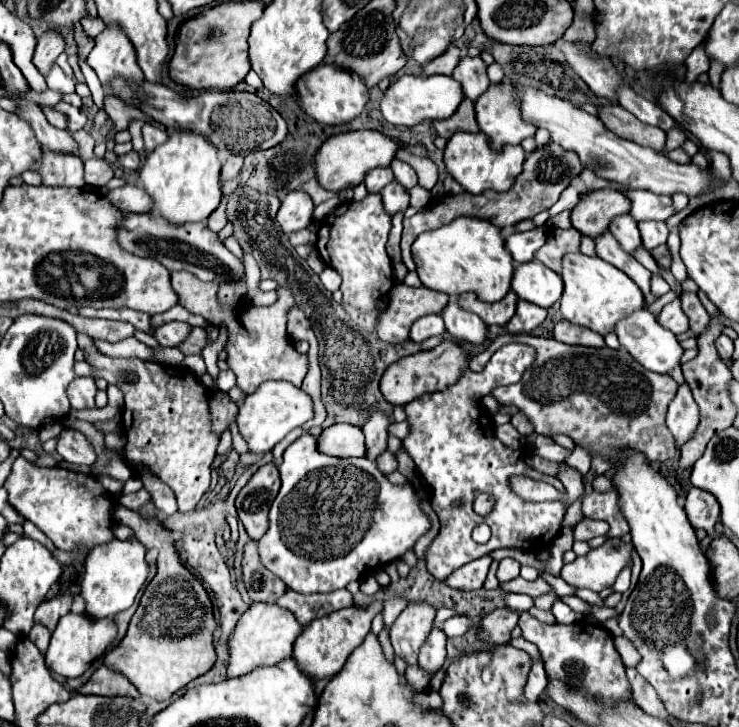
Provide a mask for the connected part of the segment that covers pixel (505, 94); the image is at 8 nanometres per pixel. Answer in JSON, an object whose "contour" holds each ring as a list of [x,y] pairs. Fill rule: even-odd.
{"contour":[[[507,79],[491,85],[475,101],[475,113],[481,131],[491,139],[495,149],[501,149],[503,145],[519,145],[537,131],[535,125],[523,121],[517,87]]]}

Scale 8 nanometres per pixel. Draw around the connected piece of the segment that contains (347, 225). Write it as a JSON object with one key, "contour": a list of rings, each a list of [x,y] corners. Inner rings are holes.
{"contour":[[[369,193],[361,201],[341,203],[323,219],[323,227],[327,229],[327,239],[319,241],[317,249],[323,263],[337,271],[343,279],[339,287],[343,293],[343,303],[359,309],[361,313],[371,313],[373,309],[377,309],[377,299],[393,287],[391,259],[385,251],[391,217],[383,211],[381,195]]]}

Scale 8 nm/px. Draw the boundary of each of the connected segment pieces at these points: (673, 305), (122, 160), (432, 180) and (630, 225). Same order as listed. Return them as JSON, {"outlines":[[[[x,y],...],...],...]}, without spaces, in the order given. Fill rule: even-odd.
{"outlines":[[[[679,297],[673,299],[671,303],[667,303],[667,305],[663,307],[663,311],[661,311],[659,317],[657,317],[657,323],[659,323],[661,327],[673,331],[675,335],[685,333],[685,331],[689,329],[689,319],[685,317],[685,313],[683,313],[683,309],[681,309]]],[[[129,151],[129,153],[121,155],[121,157],[117,157],[117,161],[119,161],[119,165],[123,169],[129,169],[129,171],[137,171],[139,169],[139,163],[141,163],[137,151]]],[[[399,149],[399,155],[397,157],[401,161],[407,161],[417,171],[417,177],[419,177],[419,185],[421,187],[425,187],[429,191],[435,187],[435,183],[437,183],[437,167],[435,167],[433,161],[429,161],[425,157],[415,157],[407,149]]],[[[629,213],[623,215],[623,217],[617,217],[611,223],[609,231],[615,235],[615,239],[619,241],[619,245],[623,245],[623,251],[625,253],[635,255],[635,251],[643,245],[641,243],[641,233],[637,229],[637,221]]]]}

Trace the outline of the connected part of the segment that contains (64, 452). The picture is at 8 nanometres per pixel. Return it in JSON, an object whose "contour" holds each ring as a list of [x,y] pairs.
{"contour":[[[63,429],[57,443],[57,453],[67,461],[75,465],[87,465],[91,467],[95,463],[95,449],[91,441],[75,431],[75,429]]]}

